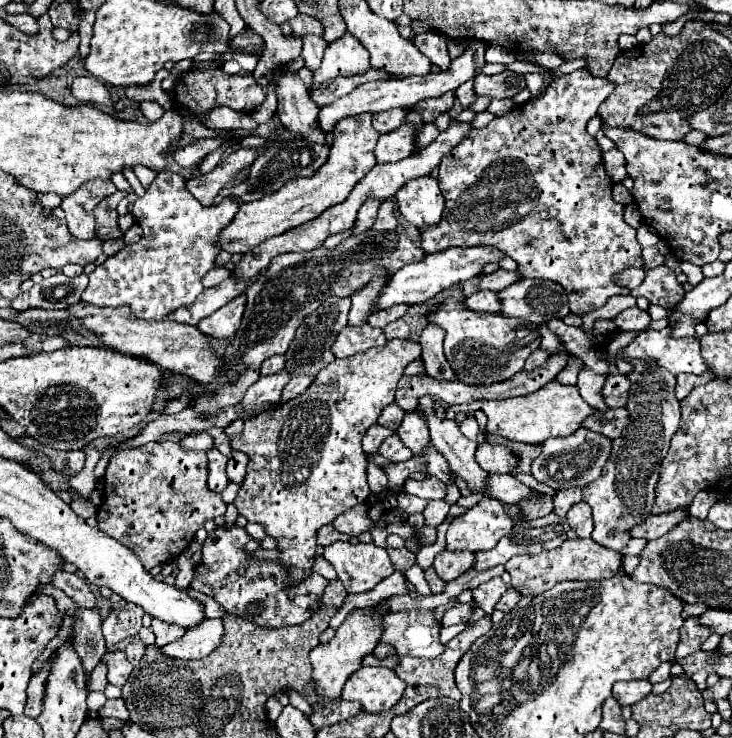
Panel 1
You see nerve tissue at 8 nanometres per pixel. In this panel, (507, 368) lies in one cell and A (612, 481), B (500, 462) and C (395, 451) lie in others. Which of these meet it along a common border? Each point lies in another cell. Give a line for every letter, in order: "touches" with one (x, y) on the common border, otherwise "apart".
A: apart
B: apart
C: apart

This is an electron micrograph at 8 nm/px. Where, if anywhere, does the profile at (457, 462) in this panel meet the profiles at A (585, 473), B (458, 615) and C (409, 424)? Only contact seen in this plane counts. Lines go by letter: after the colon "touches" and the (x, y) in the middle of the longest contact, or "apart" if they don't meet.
A: apart
B: apart
C: touches (428, 431)

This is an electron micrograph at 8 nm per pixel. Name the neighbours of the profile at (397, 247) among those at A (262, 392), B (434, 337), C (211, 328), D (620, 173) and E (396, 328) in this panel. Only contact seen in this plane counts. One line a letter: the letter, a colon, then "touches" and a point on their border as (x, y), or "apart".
A: touches (248, 387)
B: apart
C: touches (242, 315)
D: apart
E: apart

